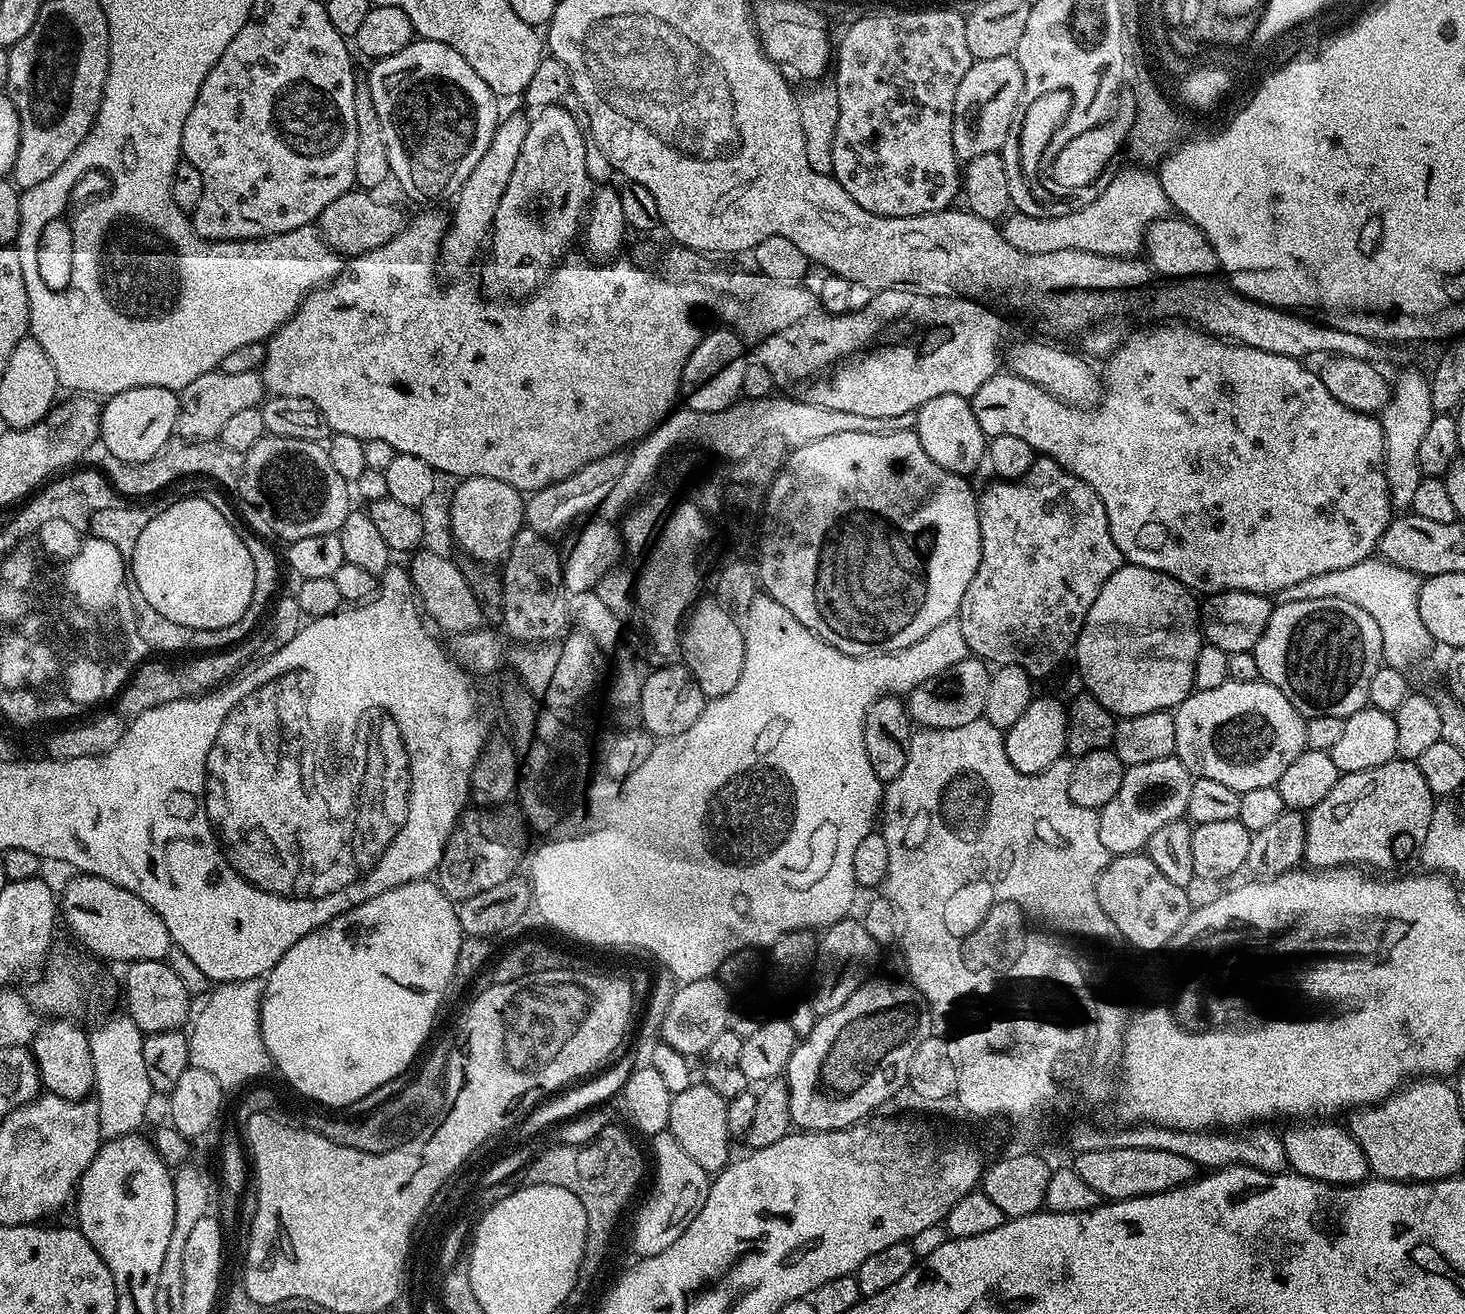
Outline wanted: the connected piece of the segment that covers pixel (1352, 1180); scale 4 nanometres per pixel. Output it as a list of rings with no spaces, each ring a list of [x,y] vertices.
[[[1296,1122],[1288,1126],[1285,1132],[1282,1132],[1288,1168],[1299,1176],[1314,1178],[1320,1184],[1343,1186],[1364,1183],[1365,1180],[1369,1179],[1370,1173],[1366,1162],[1366,1154],[1362,1154],[1362,1146],[1358,1146],[1358,1142],[1352,1137],[1347,1127],[1340,1125],[1339,1128],[1338,1125],[1332,1123],[1336,1122]]]

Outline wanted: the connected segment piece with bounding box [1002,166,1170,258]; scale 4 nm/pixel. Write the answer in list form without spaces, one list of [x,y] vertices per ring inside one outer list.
[[[1132,166],[1118,173],[1085,208],[1077,207],[1061,216],[1032,216],[1028,210],[1013,211],[1004,217],[1002,231],[1006,242],[1014,246],[1014,250],[1022,250],[1022,254],[1054,254],[1054,250],[1082,250],[1099,256],[1118,256],[1132,258],[1143,249],[1146,230],[1155,222],[1169,215],[1170,203],[1166,190],[1162,190],[1162,182],[1155,171],[1148,166]]]

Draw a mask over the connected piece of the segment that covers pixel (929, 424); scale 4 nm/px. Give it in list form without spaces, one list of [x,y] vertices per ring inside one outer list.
[[[942,394],[942,398],[930,398],[915,413],[914,431],[922,442],[922,450],[946,470],[968,478],[979,464],[985,463],[986,437],[982,426],[978,426],[978,418],[974,418],[971,403],[963,396]]]

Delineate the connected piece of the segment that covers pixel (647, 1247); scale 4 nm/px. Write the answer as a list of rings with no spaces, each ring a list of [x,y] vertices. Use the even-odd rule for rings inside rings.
[[[668,1131],[659,1132],[658,1135],[651,1137],[650,1144],[652,1144],[652,1156],[656,1159],[656,1185],[653,1186],[648,1201],[641,1206],[640,1213],[636,1216],[636,1225],[632,1228],[632,1244],[636,1247],[635,1255],[640,1258],[662,1254],[662,1250],[666,1250],[670,1242],[677,1240],[688,1229],[690,1222],[694,1222],[698,1210],[702,1210],[706,1202],[710,1183],[709,1173],[704,1172],[702,1166],[698,1166],[698,1162],[694,1162],[694,1158],[690,1158],[690,1154],[682,1150],[682,1146],[678,1146],[678,1142]]]

